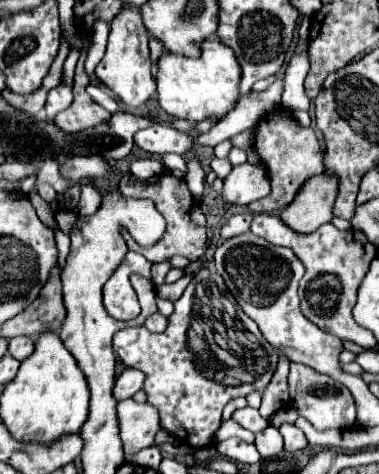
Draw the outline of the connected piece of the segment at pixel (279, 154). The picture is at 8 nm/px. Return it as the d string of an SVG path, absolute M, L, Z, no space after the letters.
M283 106L273 108L265 118L261 118L257 122L253 148L267 168L271 192L267 198L249 204L247 208L251 212L273 212L273 210L285 208L287 204L293 202L293 198L297 196L297 192L301 190L305 180L325 172L323 170L325 168L323 166L323 152L319 148L313 128L303 128L289 112L283 110Z

